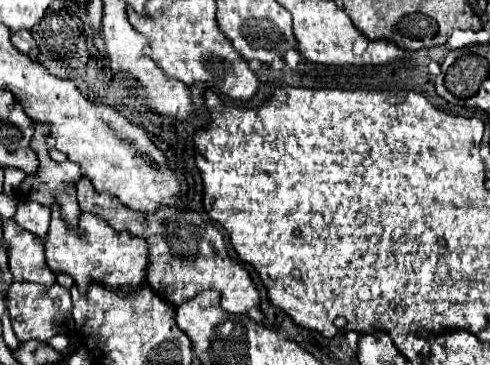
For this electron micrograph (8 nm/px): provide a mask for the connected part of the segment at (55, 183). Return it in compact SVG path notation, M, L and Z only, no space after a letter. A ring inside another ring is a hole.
M35 123L35 133L33 133L33 139L31 139L31 149L37 153L37 159L39 159L39 167L35 173L27 175L17 191L17 199L19 201L37 201L45 207L53 207L53 205L59 205L59 211L63 215L63 221L67 223L67 227L75 229L77 223L79 223L79 205L77 205L77 199L75 199L75 185L77 181L81 179L81 173L79 173L79 165L75 165L73 161L65 161L65 163L57 163L49 157L49 133L51 133L51 125L49 123Z

